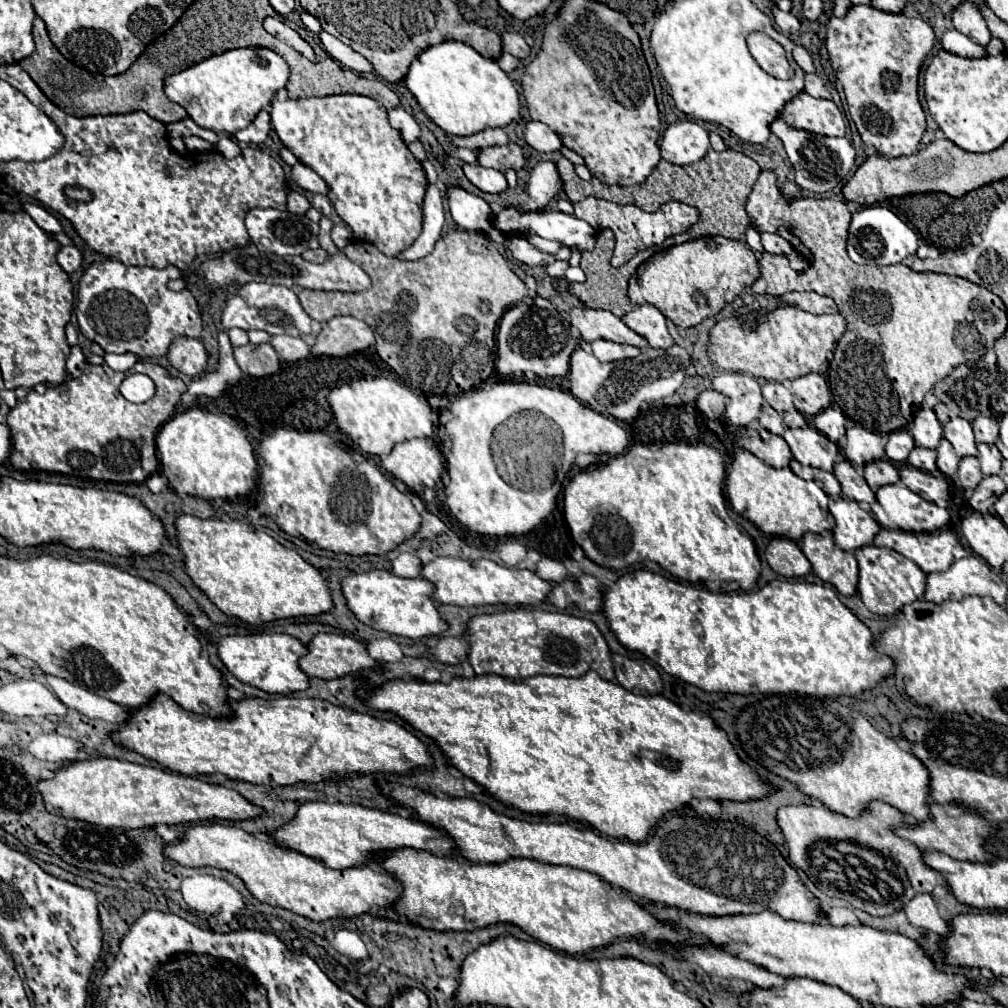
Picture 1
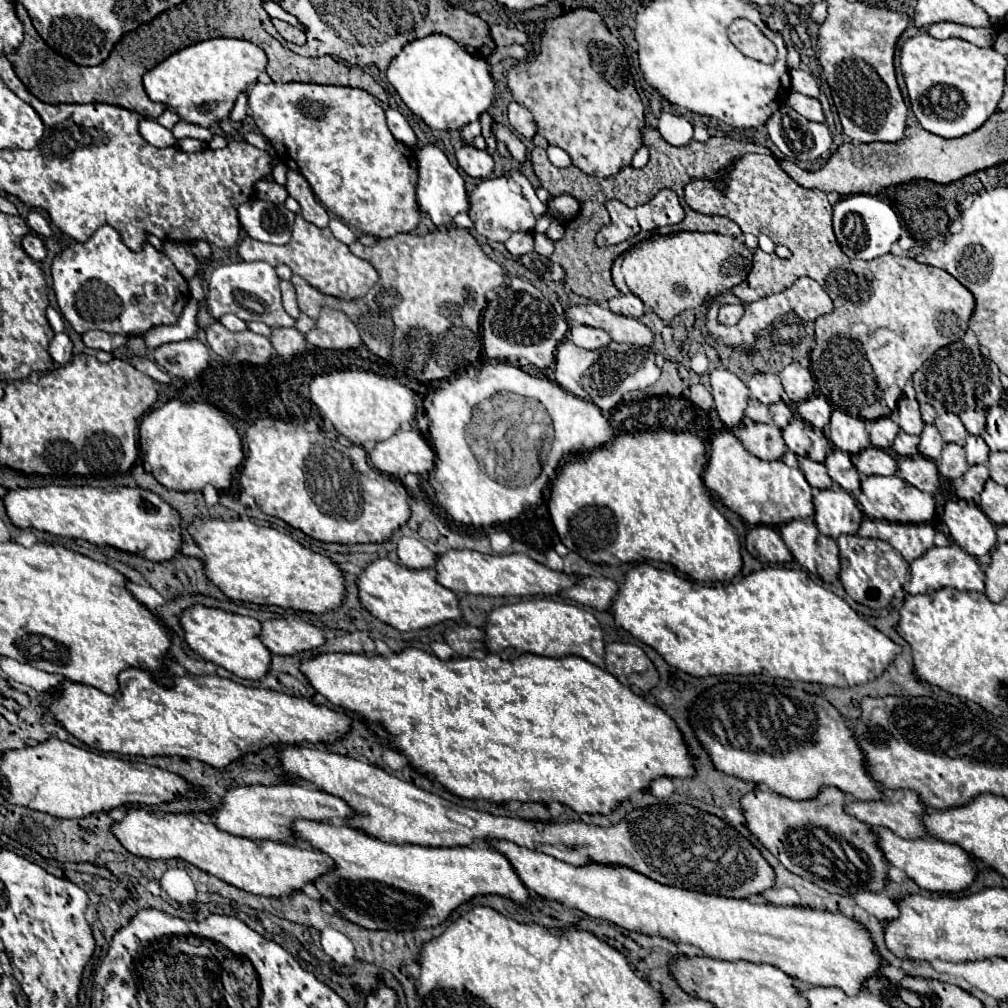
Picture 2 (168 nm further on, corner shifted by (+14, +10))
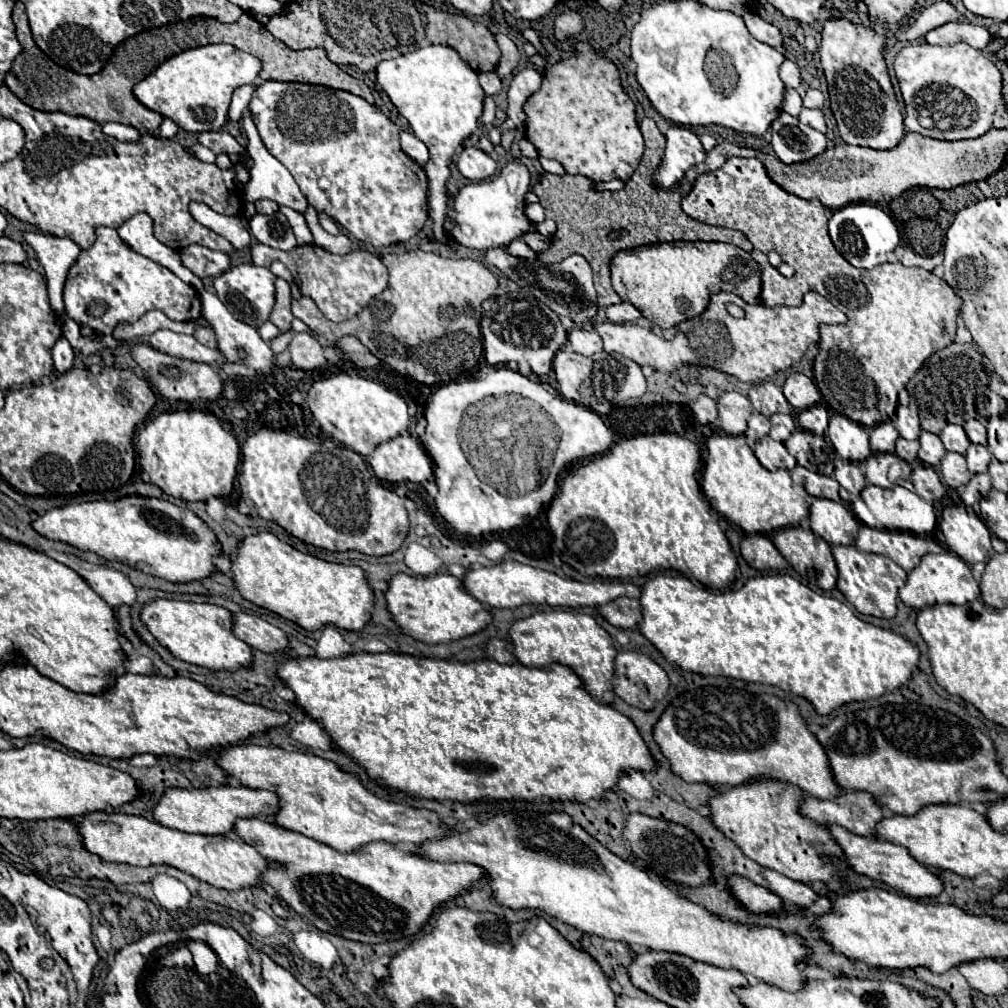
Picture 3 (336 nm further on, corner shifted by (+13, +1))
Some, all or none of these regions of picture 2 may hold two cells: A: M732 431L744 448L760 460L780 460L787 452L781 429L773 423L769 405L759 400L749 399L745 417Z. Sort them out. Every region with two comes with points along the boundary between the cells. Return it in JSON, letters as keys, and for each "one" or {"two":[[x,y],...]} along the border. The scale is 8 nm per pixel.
{"A":{"two":[[745,417],[749,417],[757,422],[772,423]]}}

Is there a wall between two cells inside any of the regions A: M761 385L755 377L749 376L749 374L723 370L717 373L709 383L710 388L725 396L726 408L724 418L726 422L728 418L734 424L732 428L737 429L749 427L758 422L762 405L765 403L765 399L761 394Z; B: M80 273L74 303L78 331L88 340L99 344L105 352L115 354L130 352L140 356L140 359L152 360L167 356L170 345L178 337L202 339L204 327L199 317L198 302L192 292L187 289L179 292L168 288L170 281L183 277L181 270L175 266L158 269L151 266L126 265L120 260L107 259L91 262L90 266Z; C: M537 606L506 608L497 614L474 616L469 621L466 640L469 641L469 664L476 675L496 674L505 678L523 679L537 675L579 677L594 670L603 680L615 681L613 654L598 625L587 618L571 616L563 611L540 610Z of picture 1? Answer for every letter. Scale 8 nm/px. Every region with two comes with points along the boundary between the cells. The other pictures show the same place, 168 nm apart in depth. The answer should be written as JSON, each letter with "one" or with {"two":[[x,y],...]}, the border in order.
{"A":"one","B":"one","C":"one"}

